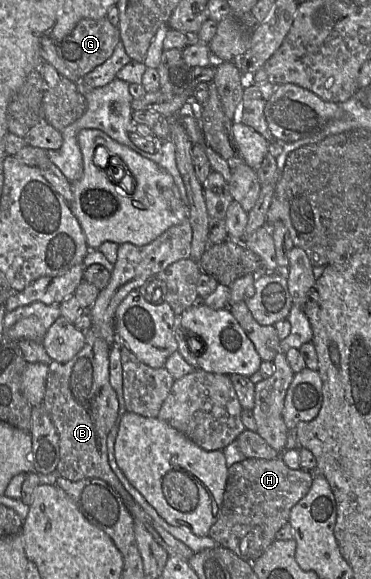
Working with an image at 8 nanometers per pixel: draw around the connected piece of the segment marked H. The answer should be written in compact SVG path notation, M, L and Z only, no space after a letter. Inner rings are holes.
M281 457L276 459L246 458L232 464L228 467L223 502L216 521L209 530L208 537L217 542L218 546L228 548L240 558L253 563L275 541L277 532L289 523L291 509L308 494L313 479L313 472L304 469L291 469Z

